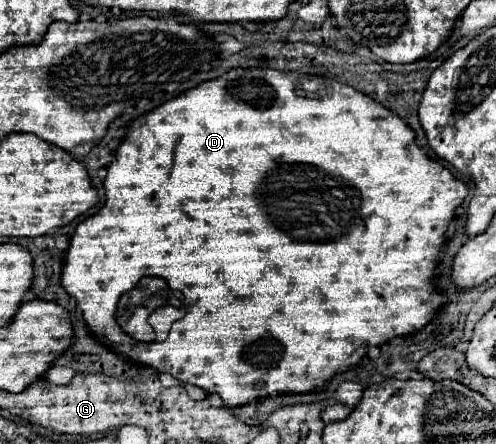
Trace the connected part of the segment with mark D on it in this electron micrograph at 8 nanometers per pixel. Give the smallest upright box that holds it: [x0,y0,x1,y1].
[61,68,469,408]

